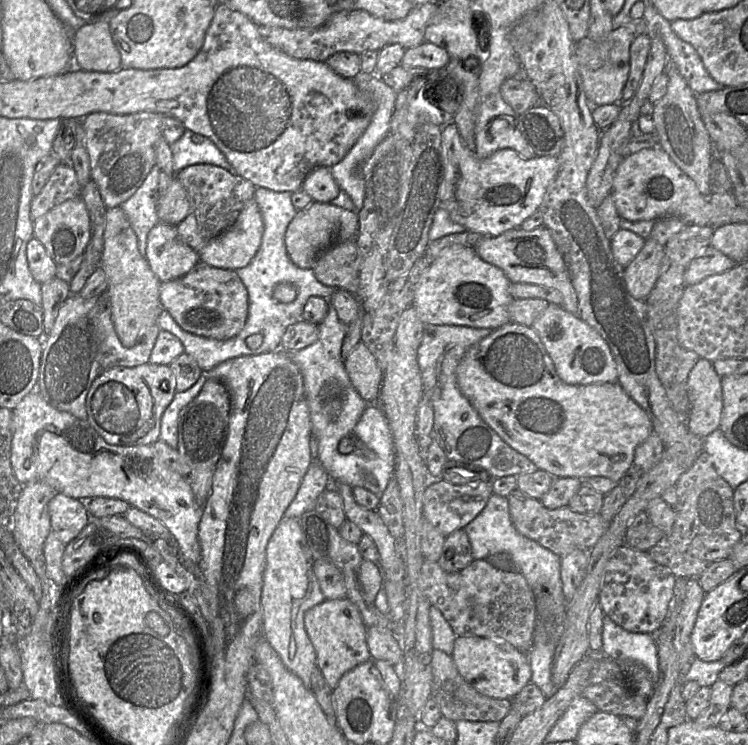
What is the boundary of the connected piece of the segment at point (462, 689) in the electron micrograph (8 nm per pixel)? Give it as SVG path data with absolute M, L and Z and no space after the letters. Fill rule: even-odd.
M434 649L432 652L432 691L431 697L440 707L441 715L453 720L500 722L511 709L510 699L496 699L479 693L458 672L452 657Z

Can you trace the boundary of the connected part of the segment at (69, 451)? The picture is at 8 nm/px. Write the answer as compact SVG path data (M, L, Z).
M36 389L12 410L10 463L22 485L44 482L56 493L83 503L97 497L120 499L149 514L170 531L183 555L200 567L198 526L203 505L196 500L187 479L159 457L153 444L110 445L87 420L53 408Z

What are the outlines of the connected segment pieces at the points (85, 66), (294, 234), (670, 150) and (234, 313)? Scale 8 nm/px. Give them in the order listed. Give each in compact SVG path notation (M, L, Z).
M94 21L77 29L72 46L73 64L80 70L115 72L123 66L108 22Z
M313 201L305 209L297 211L293 220L289 223L285 233L285 246L289 258L299 268L312 269L320 253L335 242L355 239L358 232L357 211L347 210L333 205L331 202Z
M669 60L665 73L668 77L667 91L653 104L654 132L658 136L659 146L695 182L700 193L709 198L711 194L709 168L714 157L714 145L701 119L695 93Z
M201 261L184 276L161 283L160 301L183 330L218 340L227 340L239 334L249 309L247 289L236 271L213 267Z

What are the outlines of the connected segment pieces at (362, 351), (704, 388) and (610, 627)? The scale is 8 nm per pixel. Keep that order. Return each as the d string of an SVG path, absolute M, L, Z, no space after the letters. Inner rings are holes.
M361 341L344 361L349 380L368 404L376 401L382 382L382 371L367 346Z
M699 358L688 375L687 388L691 403L687 429L691 434L705 438L719 429L722 417L721 377L712 362Z
M607 615L603 618L602 653L615 661L635 661L644 665L656 684L660 669L655 634L623 629Z

